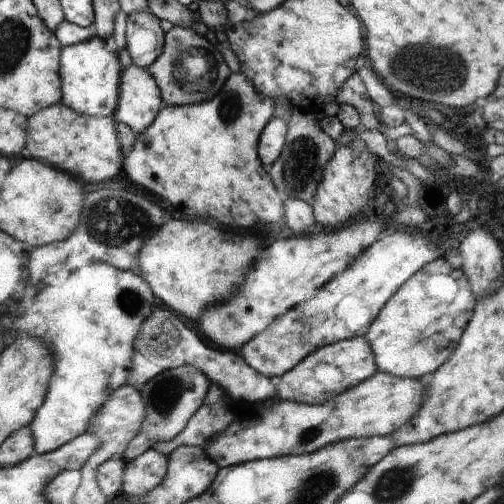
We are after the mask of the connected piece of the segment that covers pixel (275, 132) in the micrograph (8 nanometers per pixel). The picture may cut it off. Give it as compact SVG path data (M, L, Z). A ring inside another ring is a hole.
M272 117L261 132L258 141L258 156L265 167L271 167L286 142L287 124L280 118Z

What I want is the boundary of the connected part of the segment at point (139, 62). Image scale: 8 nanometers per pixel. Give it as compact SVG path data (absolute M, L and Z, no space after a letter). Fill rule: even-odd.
M148 9L127 15L126 49L136 66L147 69L163 51L165 32L160 21Z

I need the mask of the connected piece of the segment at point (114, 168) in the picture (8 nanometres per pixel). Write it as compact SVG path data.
M52 104L31 116L32 128L21 158L44 160L45 164L52 164L54 168L70 173L74 178L80 176L80 180L89 184L112 180L122 166L114 120L92 118L74 110L64 104Z

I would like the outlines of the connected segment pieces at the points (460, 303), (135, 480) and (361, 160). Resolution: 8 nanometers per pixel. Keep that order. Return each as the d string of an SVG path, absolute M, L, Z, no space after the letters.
M444 257L433 260L412 274L380 310L376 320L370 324L363 338L370 344L376 368L391 376L425 379L436 372L456 350L466 324L472 318L475 297L470 282L461 269L451 265Z
M153 448L126 462L123 472L121 495L144 498L154 491L167 473L169 458Z
M352 140L348 146L337 147L323 170L316 194L313 196L311 205L317 227L339 228L352 218L357 218L368 199L372 197L378 171L379 158L364 146L362 140Z

